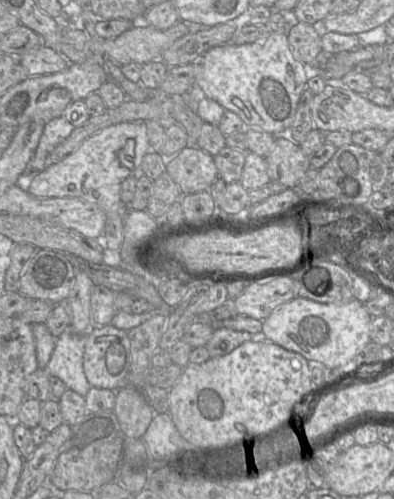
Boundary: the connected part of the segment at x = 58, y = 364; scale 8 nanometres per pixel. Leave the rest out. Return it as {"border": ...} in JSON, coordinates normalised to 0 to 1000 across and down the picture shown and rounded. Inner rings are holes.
{"border":[[[162,663],[142,681],[129,717],[112,737],[157,762],[173,780],[216,796],[231,778],[211,739],[218,669]]]}

